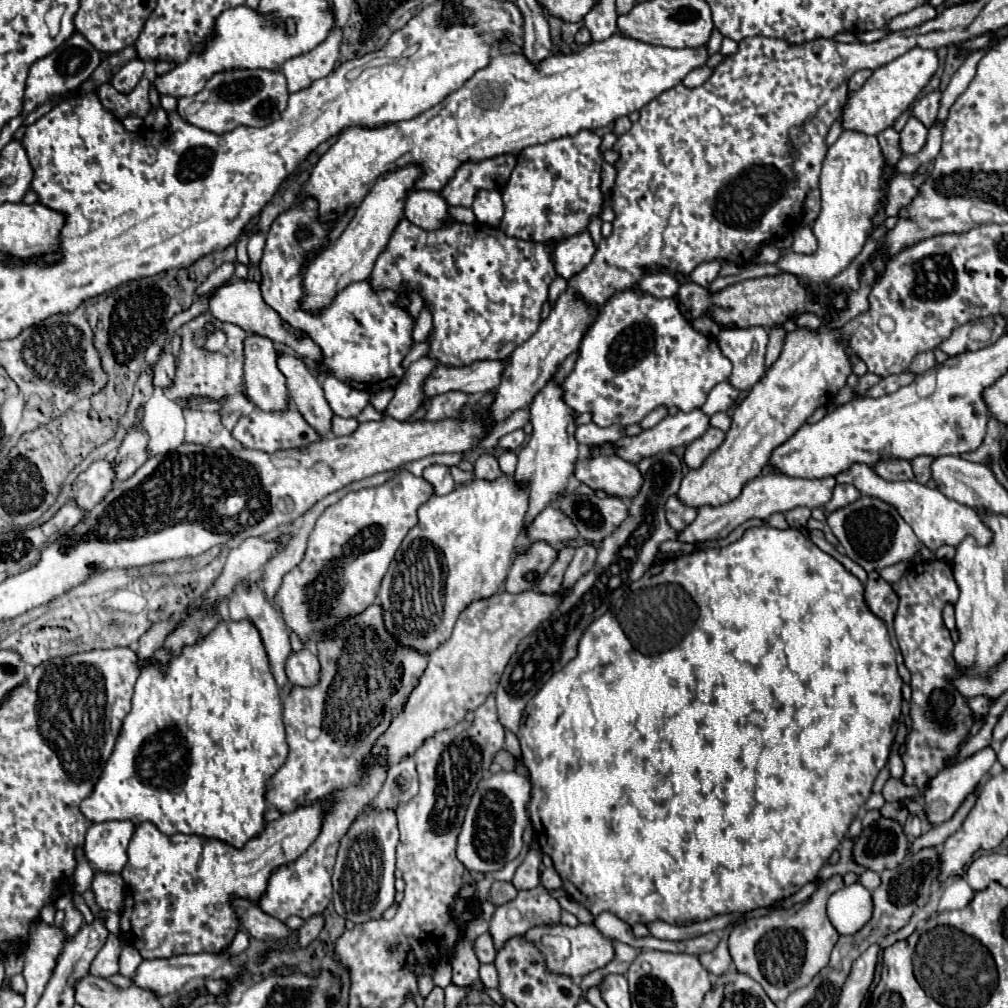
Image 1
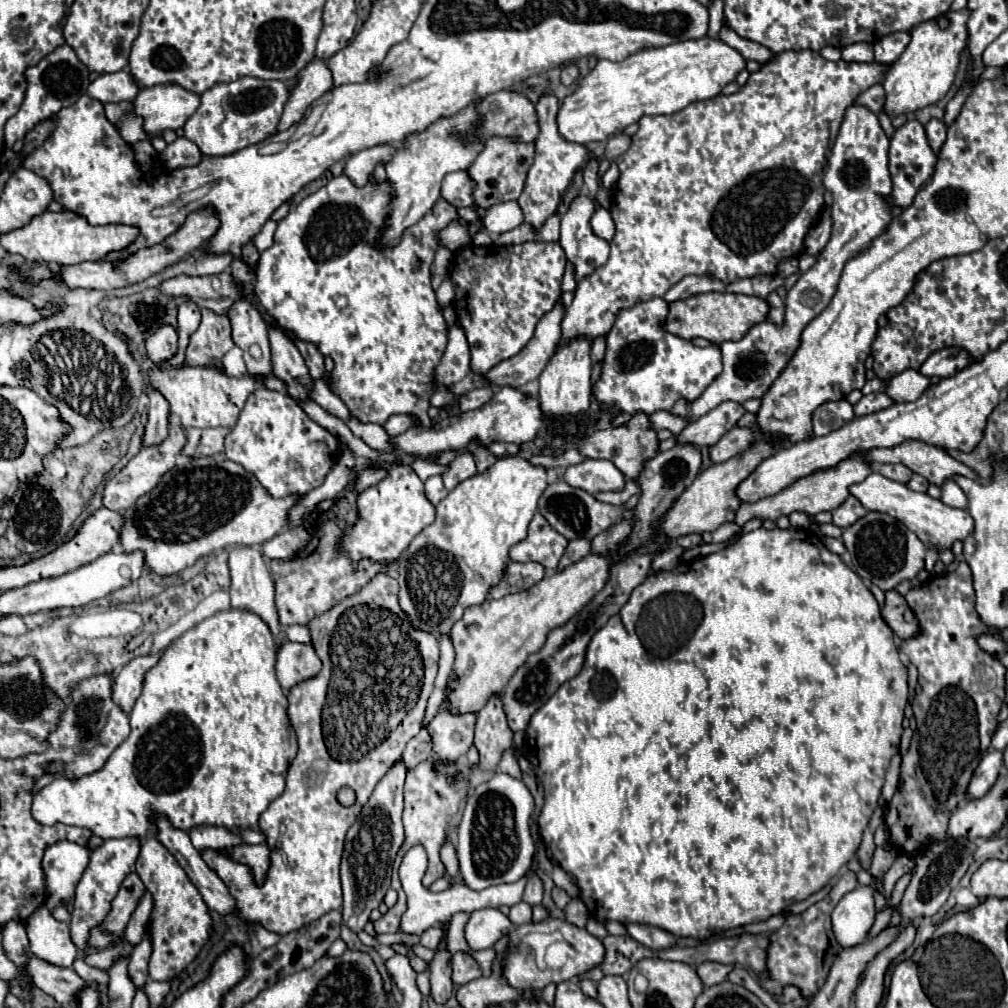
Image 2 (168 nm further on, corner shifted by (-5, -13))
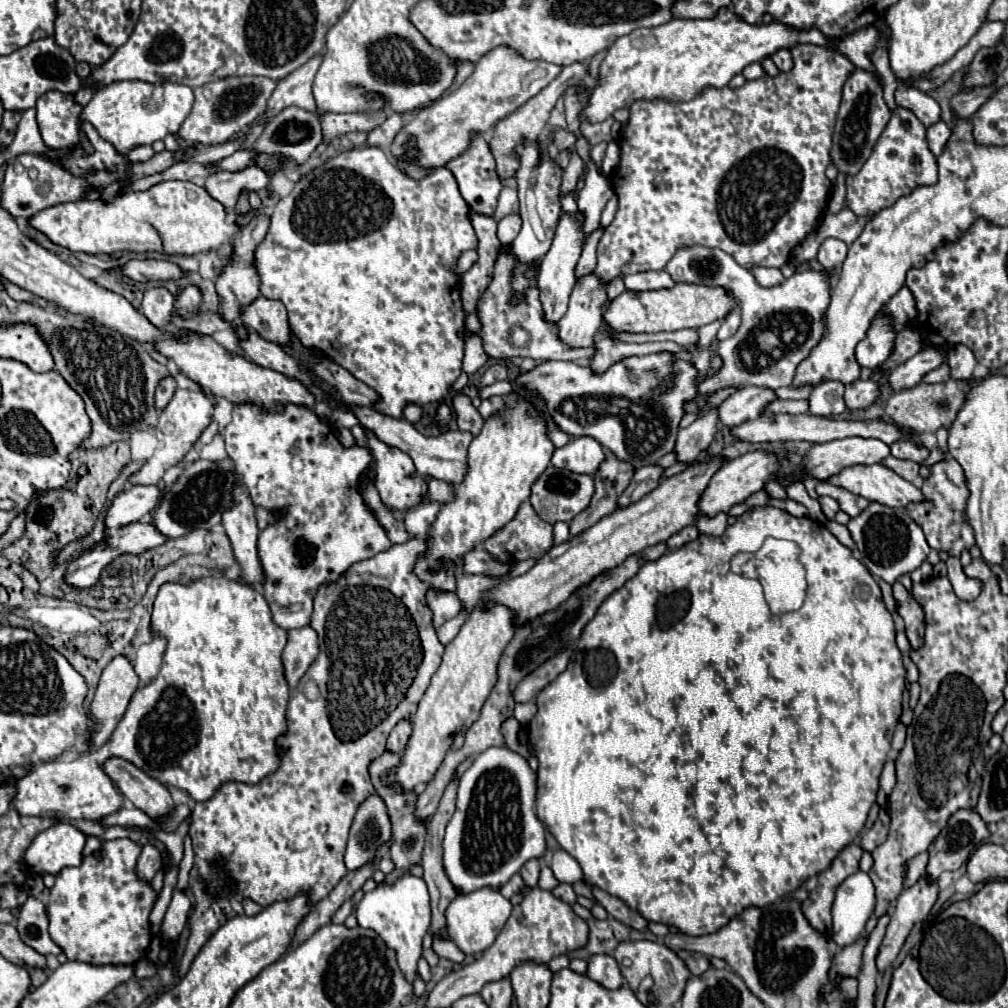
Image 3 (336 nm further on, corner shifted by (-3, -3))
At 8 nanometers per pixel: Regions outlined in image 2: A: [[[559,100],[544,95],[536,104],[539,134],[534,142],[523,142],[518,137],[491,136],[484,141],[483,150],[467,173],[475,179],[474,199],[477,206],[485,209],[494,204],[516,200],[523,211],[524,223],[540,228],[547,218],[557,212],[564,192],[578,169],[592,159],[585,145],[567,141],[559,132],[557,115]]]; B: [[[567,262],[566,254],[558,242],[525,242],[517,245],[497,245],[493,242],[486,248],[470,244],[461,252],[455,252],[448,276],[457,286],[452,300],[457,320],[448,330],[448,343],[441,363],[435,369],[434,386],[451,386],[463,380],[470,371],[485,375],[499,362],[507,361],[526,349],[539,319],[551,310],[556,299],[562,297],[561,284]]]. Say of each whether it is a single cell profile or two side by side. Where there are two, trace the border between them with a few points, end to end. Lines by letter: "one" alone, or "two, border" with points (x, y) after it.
A: two, border (534, 142), (533, 161), (526, 173), (523, 189), (518, 196), (518, 200)
B: two, border (457, 322), (464, 331), (468, 343), (470, 353), (469, 366), (471, 370)

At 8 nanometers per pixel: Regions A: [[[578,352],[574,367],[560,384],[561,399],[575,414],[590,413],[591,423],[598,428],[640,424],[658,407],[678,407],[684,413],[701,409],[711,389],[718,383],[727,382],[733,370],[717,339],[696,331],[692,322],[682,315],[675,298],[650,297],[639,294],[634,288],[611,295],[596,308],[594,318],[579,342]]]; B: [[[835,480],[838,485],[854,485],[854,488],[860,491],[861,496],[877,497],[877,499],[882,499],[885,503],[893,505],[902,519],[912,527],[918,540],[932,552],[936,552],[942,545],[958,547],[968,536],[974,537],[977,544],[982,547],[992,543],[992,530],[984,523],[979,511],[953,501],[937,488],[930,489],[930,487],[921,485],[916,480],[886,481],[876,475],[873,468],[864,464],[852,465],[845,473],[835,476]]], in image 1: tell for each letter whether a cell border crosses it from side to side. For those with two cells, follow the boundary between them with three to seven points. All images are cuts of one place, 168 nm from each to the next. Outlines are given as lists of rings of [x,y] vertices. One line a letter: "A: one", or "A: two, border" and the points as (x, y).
A: one
B: one

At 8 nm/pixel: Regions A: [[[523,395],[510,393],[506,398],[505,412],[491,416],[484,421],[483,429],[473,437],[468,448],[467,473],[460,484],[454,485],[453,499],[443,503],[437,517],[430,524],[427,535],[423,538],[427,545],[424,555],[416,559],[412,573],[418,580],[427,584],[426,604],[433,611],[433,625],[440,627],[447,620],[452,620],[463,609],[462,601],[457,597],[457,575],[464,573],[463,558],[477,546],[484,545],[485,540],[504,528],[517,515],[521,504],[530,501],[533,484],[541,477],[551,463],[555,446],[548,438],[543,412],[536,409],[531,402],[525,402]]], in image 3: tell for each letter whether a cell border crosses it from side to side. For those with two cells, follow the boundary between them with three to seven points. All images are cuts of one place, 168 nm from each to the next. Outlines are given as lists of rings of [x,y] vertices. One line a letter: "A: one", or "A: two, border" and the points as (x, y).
A: two, border (428, 589), (433, 588), (436, 591), (455, 593)

